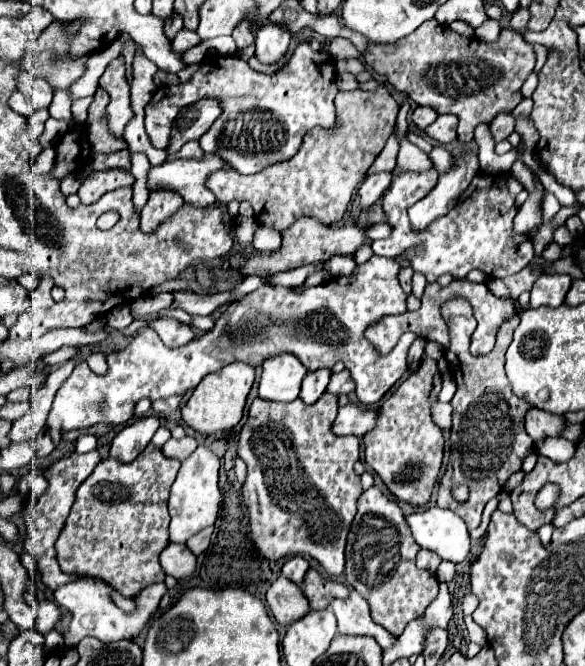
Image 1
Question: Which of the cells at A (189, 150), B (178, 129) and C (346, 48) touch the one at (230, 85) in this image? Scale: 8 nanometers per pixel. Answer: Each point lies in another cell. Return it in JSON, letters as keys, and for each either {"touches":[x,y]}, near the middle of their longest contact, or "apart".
{"A":{"touches":[201,147]},"B":{"touches":[190,105]},"C":{"touches":[331,55]}}

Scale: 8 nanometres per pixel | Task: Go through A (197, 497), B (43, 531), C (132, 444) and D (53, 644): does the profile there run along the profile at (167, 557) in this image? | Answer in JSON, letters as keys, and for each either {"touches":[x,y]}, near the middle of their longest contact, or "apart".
{"A":{"touches":[177,542]},"B":"apart","C":"apart","D":"apart"}

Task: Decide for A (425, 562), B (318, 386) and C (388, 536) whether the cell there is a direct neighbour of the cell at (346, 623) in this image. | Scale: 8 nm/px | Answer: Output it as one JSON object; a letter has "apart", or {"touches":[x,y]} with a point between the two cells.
{"A":"apart","B":"apart","C":{"touches":[370,613]}}

